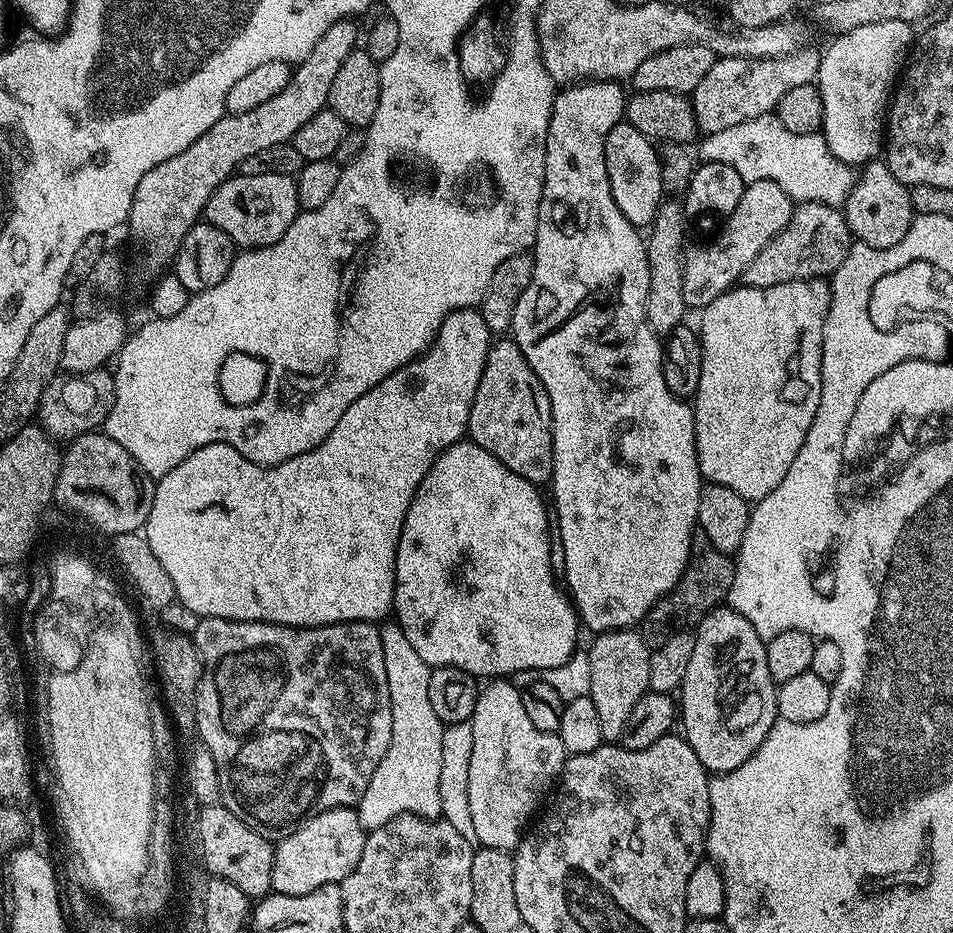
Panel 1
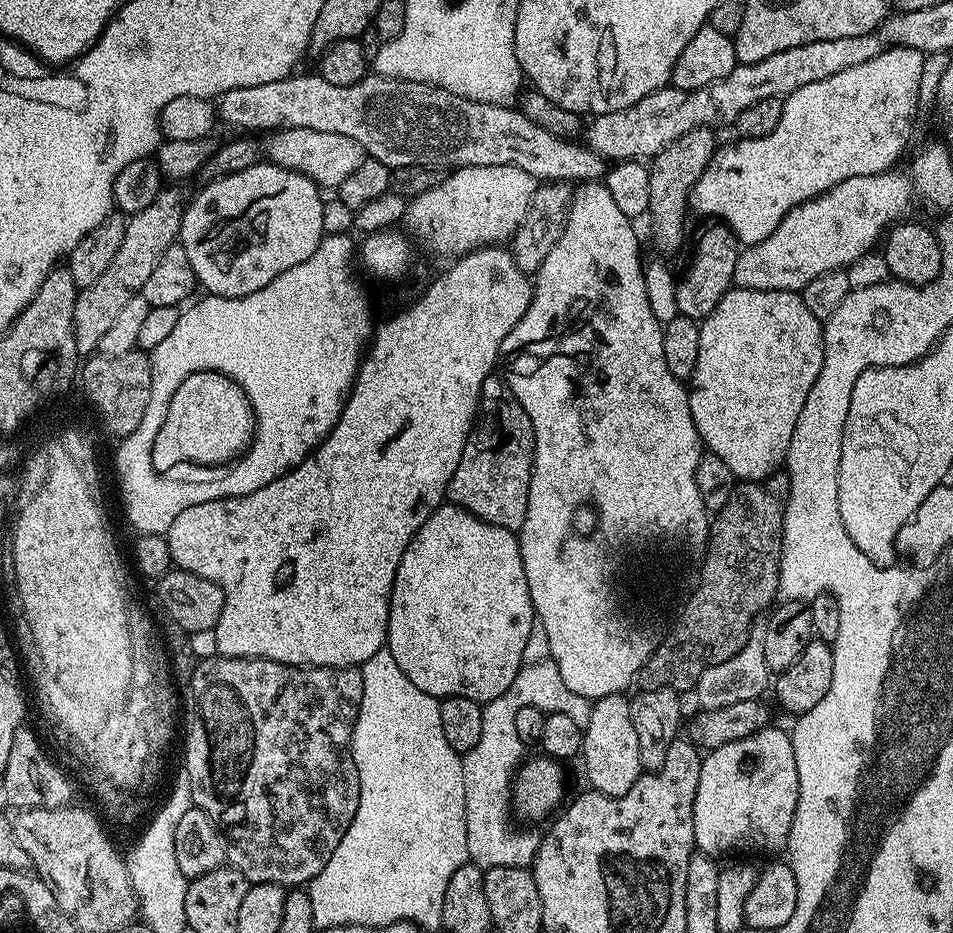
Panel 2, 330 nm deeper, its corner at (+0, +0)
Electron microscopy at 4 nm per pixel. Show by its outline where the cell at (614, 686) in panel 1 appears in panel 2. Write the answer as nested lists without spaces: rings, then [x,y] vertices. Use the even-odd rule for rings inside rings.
[[[610,694],[594,701],[587,723],[583,725],[584,776],[589,780],[591,791],[607,796],[621,796],[638,782],[642,775],[638,754],[638,730],[634,730],[632,702],[627,695]]]

